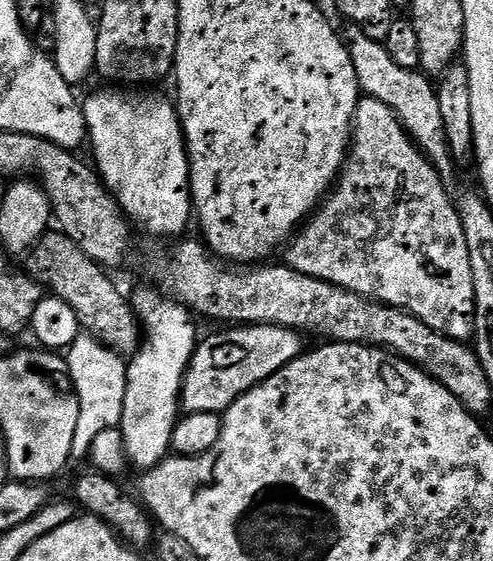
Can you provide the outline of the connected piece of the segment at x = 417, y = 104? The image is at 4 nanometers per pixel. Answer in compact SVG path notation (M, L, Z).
M345 22L342 27L342 38L350 53L350 61L354 65L354 73L358 77L361 92L374 101L382 101L398 117L406 132L418 150L429 159L432 167L440 175L446 185L452 185L456 179L458 164L452 160L450 145L446 141L446 127L442 125L442 112L438 106L438 97L433 80L423 71L402 69L402 65L394 62L394 57L386 53L383 42L366 37L358 25Z

